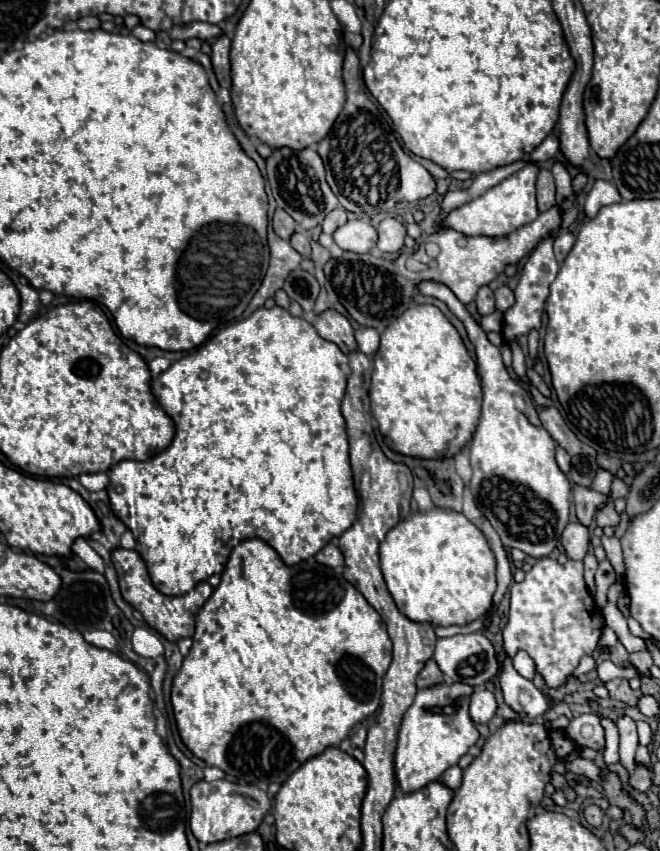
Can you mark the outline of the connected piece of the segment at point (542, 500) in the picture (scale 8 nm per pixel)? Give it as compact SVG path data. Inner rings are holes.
M425 281L419 285L419 293L443 301L465 323L469 339L475 345L483 383L483 411L469 449L473 469L469 481L471 495L479 511L499 533L505 547L517 547L539 559L547 557L557 549L561 533L569 523L571 483L555 463L557 445L547 431L541 431L541 419L529 393L519 381L511 379L501 361L499 349L489 343L479 323L471 319L465 305L451 293L451 289L441 283Z

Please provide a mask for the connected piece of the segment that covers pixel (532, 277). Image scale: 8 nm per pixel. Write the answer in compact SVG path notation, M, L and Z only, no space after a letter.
M549 235L529 255L529 259L527 259L527 263L519 275L519 285L515 289L515 301L517 303L505 313L505 319L503 319L503 337L507 341L515 339L519 335L525 335L531 329L541 327L541 315L545 309L545 299L549 297L549 285L555 281L557 271L559 271L559 265L557 265L555 255L553 255L553 237Z

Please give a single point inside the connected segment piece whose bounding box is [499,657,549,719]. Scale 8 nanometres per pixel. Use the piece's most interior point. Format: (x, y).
(520, 693)

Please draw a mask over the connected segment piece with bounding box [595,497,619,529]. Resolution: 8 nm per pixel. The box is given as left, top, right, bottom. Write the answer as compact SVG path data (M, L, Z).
M609 497L607 507L597 513L595 523L597 523L601 529L603 529L605 525L617 525L617 523L619 523L619 517L617 517L617 513L615 513L615 509L613 509L613 499L611 499L611 497Z

